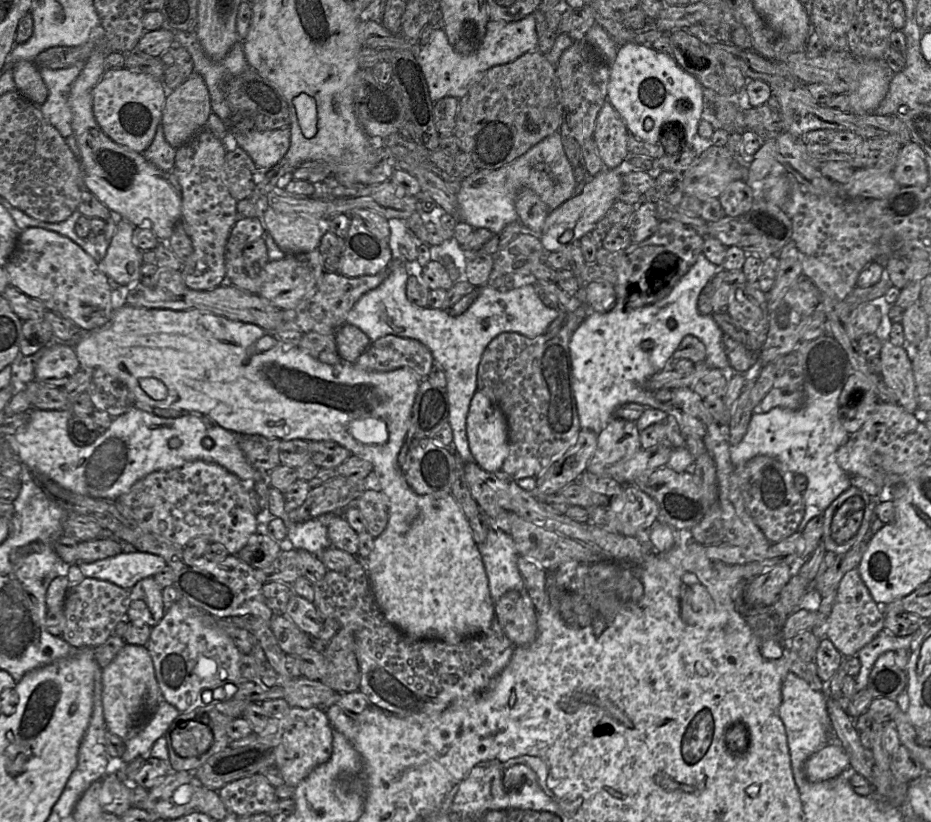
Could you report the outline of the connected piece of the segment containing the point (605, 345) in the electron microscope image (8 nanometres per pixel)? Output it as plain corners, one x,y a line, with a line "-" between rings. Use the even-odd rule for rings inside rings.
701,253
670,294
661,301
634,310
628,310
623,302
617,301
607,313
590,312
586,316
569,341
571,386
582,430
598,434
611,422
615,409
625,403
638,403
646,407
635,421
639,432
672,414
671,403
658,401
654,392
644,388
644,383
667,368
687,335
697,337
705,345
705,362
709,366
733,373
723,343
724,332
712,315
702,315
697,309
699,295
719,268
-
645,341
653,342
650,352
643,349

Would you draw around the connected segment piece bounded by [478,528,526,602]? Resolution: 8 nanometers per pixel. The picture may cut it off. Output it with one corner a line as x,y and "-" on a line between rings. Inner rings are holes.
490,528
485,541
478,544
478,549
494,602
508,591
526,589
517,565
520,554
509,534

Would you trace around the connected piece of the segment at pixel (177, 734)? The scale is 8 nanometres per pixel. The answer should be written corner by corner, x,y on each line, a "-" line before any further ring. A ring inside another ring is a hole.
185,721
172,730
170,741
178,756
192,758
208,750
213,742
213,733
205,724

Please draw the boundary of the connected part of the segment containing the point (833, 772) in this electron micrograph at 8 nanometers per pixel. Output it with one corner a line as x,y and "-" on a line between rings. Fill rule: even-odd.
829,743
805,763
804,771
811,782
833,779
850,768
850,760
839,743

